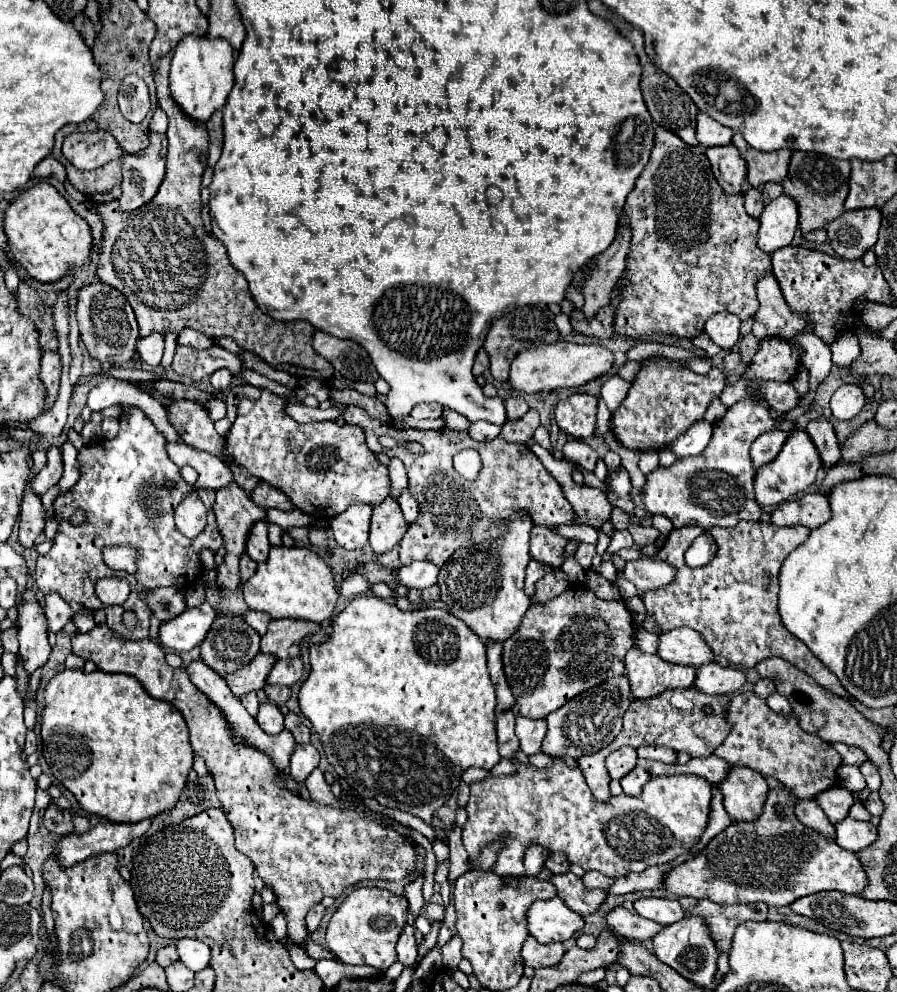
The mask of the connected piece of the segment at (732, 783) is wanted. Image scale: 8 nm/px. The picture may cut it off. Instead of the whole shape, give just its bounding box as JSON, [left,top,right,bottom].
[720,766,768,822]

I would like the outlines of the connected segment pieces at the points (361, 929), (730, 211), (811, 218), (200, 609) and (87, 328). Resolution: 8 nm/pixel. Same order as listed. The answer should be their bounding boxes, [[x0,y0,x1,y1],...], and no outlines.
[[326,888,408,970],[614,126,770,338],[782,152,850,234],[158,600,216,652],[76,282,138,364]]

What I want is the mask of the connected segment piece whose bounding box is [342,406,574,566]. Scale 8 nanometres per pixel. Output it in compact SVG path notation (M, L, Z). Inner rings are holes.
M348 406L346 412L342 414L342 418L348 424L356 424L356 426L360 426L366 432L368 448L372 452L376 452L376 454L386 452L388 456L394 456L394 458L402 460L406 470L408 470L408 480L410 480L408 490L418 500L420 514L418 514L418 520L412 526L408 526L408 532L404 534L402 542L400 542L400 562L402 564L410 564L414 560L428 560L428 562L432 562L436 566L442 566L452 556L454 550L468 548L468 546L474 546L474 544L480 544L484 540L498 538L500 534L504 534L506 532L506 522L502 522L498 526L494 522L496 520L508 520L520 508L526 508L532 514L532 518L534 518L534 522L538 526L572 524L574 522L574 510L572 510L570 502L564 498L560 484L546 472L542 462L526 448L526 444L510 444L510 442L506 442L502 438L494 438L492 442L478 442L478 444L474 444L474 440L468 436L468 432L456 432L456 430L450 430L450 428L440 428L440 430L406 428L406 430L398 430L398 428L394 428L392 422L380 422L378 418L368 416L368 412L358 408L358 406ZM382 434L390 434L396 440L396 446L384 450L382 444L380 444L380 436ZM410 442L422 444L424 452L422 454L410 452L408 450ZM474 446L480 452L482 470L480 470L480 476L474 482L468 482L466 478L456 474L456 470L452 466L452 458L454 458L456 452L460 452L464 448L474 448Z

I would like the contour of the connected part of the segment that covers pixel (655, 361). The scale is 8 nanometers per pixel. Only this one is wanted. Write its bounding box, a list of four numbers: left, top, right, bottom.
[612,356,726,450]

